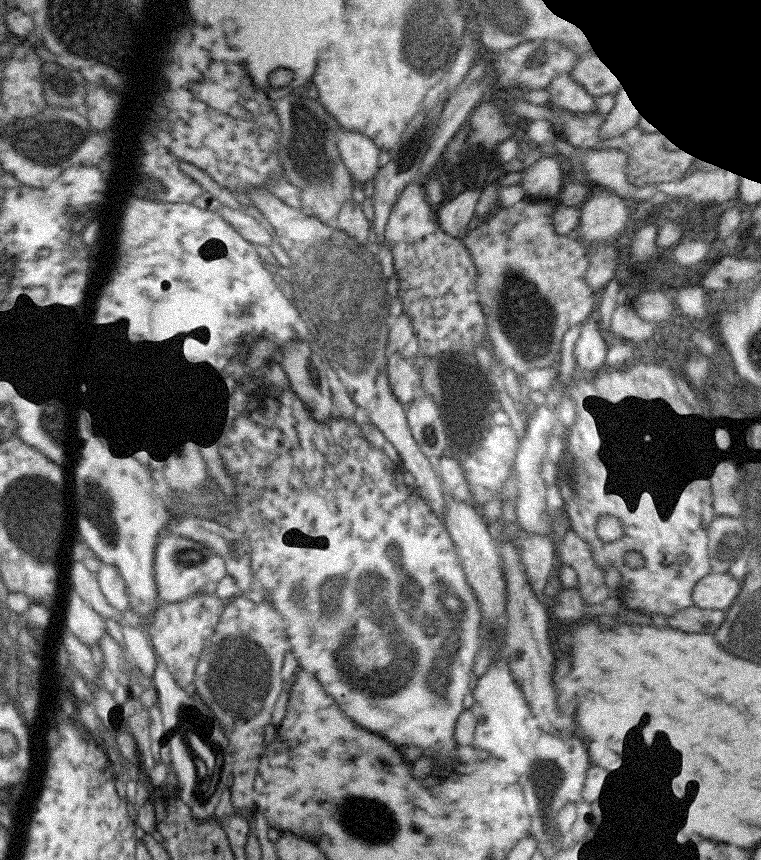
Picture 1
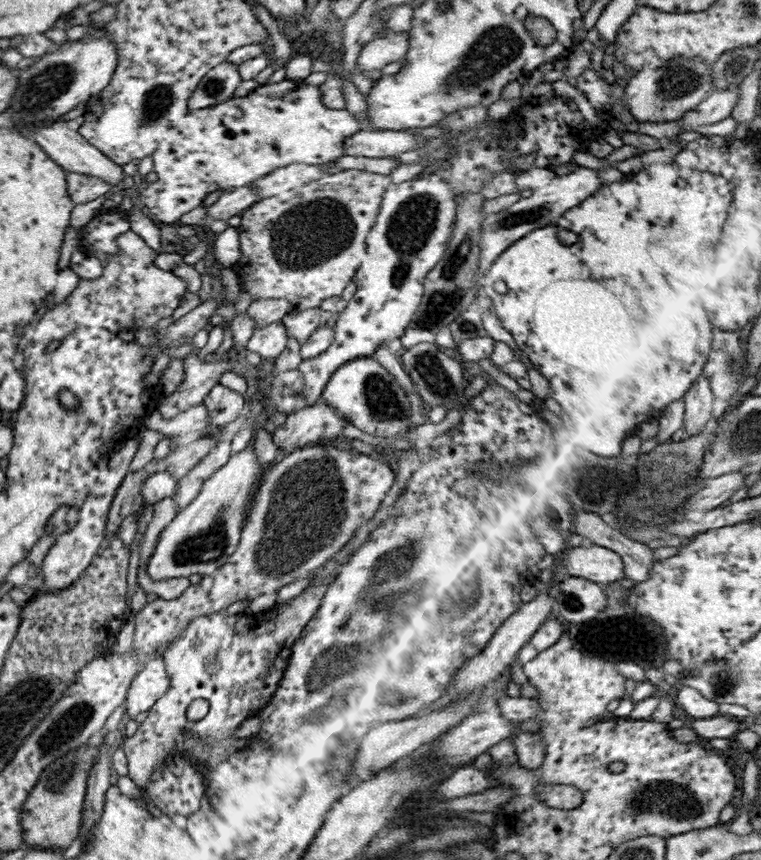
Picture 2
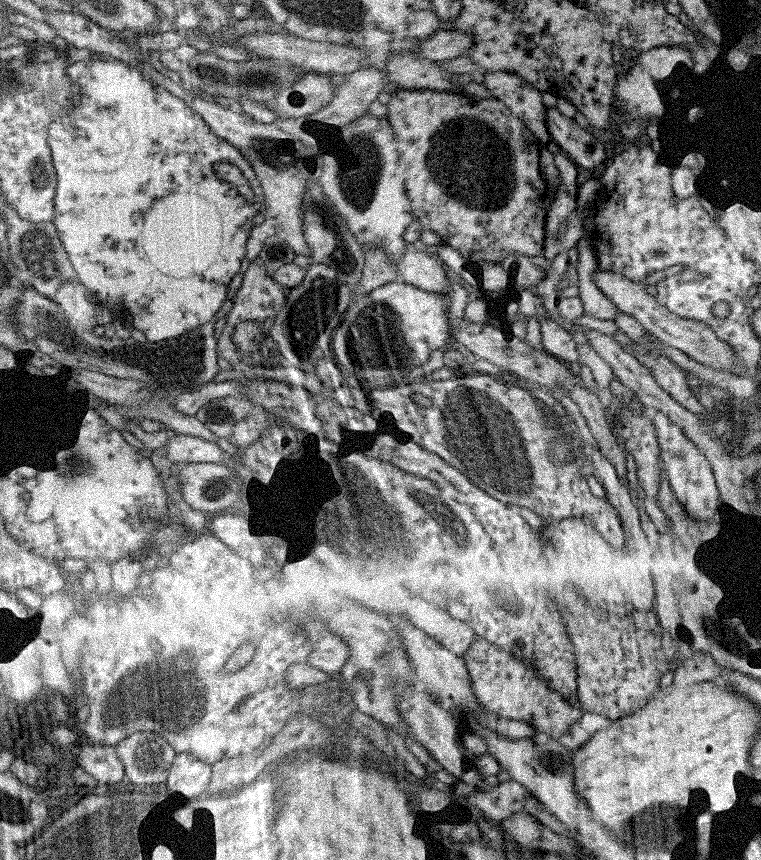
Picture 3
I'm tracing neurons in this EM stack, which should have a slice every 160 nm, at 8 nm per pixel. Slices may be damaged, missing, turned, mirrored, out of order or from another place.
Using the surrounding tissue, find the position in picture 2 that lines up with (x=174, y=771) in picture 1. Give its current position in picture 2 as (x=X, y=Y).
(x=199, y=490)

